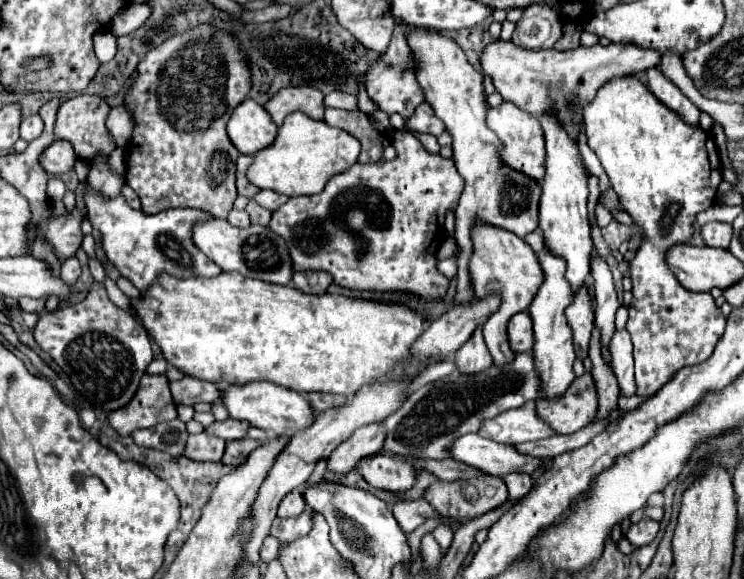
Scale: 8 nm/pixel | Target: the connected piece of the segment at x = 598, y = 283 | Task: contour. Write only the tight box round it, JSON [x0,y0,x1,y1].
[591,251,619,363]

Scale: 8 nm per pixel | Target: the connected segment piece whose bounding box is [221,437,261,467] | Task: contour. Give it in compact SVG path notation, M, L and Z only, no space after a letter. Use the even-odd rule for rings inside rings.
M237 439L237 441L229 441L227 445L225 445L225 453L223 453L223 457L221 457L221 463L225 463L225 465L231 465L231 467L237 467L237 465L241 465L245 459L247 459L247 455L253 451L253 449L257 449L261 443L259 441L253 441L253 439Z

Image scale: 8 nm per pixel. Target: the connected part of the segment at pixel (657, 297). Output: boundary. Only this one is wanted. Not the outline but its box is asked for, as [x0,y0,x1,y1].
[583,75,725,395]

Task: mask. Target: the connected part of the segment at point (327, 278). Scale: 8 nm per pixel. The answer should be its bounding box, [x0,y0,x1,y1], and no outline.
[291,271,333,295]

